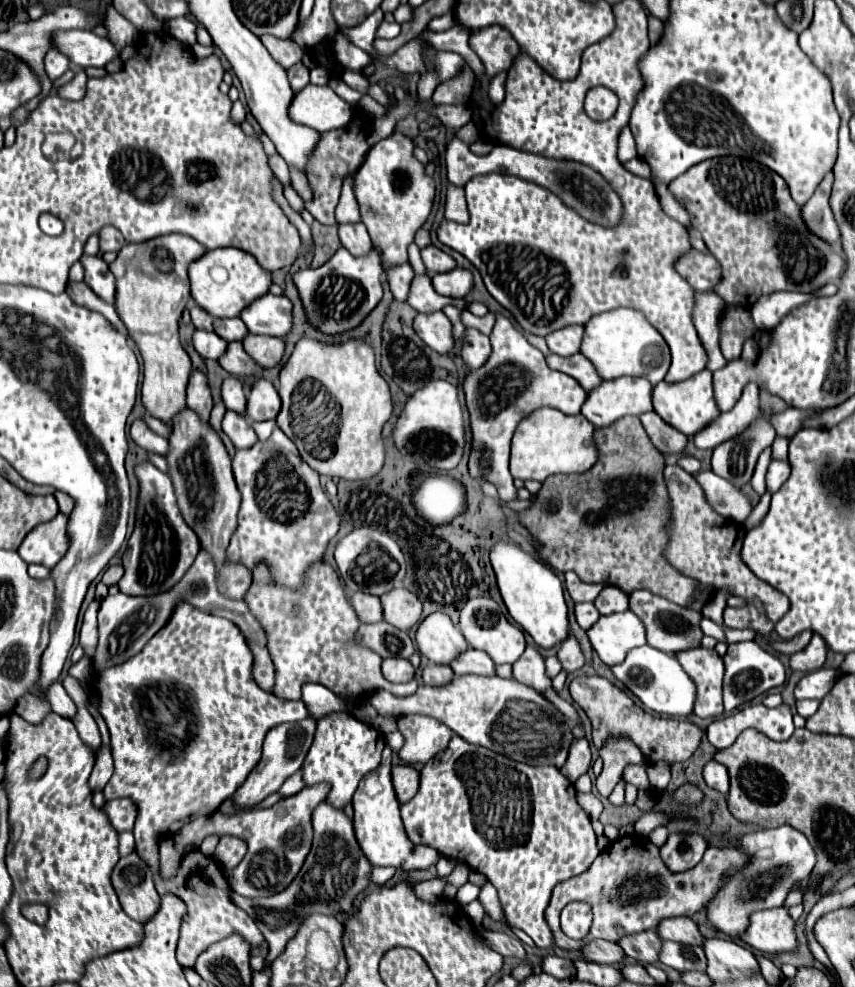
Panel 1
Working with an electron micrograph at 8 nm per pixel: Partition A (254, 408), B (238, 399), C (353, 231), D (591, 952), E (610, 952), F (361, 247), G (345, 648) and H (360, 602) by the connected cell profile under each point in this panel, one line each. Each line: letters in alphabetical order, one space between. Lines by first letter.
A
B
C F
D E
G
H

